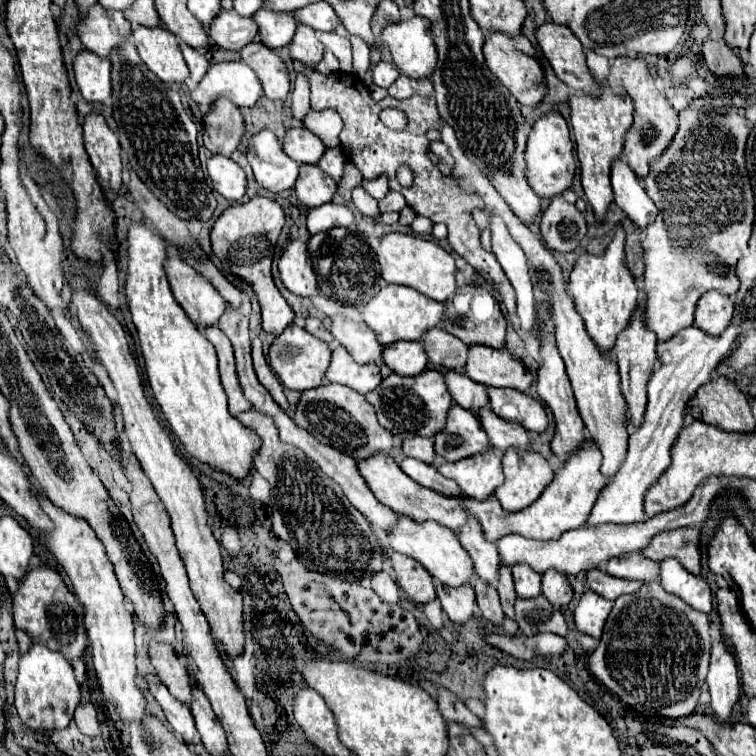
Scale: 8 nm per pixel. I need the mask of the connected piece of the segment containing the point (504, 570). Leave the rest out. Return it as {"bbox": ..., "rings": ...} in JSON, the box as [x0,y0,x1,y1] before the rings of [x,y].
{"bbox":[497,563,517,619],"rings":[[[501,563],[499,567],[499,581],[497,581],[497,593],[501,597],[501,605],[507,617],[515,619],[515,611],[513,611],[513,603],[517,599],[517,593],[513,589],[513,579],[511,579],[511,569],[509,565]]]}

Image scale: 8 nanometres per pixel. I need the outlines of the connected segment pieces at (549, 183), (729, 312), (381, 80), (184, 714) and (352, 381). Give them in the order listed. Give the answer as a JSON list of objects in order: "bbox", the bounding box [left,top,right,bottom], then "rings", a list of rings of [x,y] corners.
[{"bbox":[525,111,573,199],"rings":[[[551,111],[543,115],[539,121],[535,121],[533,131],[529,133],[529,139],[527,139],[527,149],[525,149],[525,175],[527,175],[529,185],[539,197],[553,199],[571,187],[573,183],[573,143],[569,137],[567,123],[557,111]]]},{"bbox":[695,291,733,337],"rings":[[[707,291],[695,311],[695,327],[705,331],[711,337],[719,337],[733,319],[733,303],[727,295],[719,295],[719,291]]]},{"bbox":[373,61,399,87],"rings":[[[381,61],[379,65],[373,67],[373,83],[379,87],[389,87],[391,83],[395,83],[399,77],[399,71],[393,67],[391,61]]]},{"bbox":[147,675,195,743],"rings":[[[147,675],[149,681],[149,691],[151,695],[159,701],[169,725],[173,727],[175,733],[179,733],[187,743],[193,743],[195,739],[195,723],[191,717],[191,711],[185,703],[181,703],[179,699],[175,699],[169,689],[161,683],[161,679],[157,675]]]},{"bbox":[325,345,381,395],"rings":[[[341,345],[333,351],[333,359],[331,359],[331,365],[329,365],[325,375],[331,383],[349,385],[351,389],[355,389],[363,395],[373,391],[373,387],[377,387],[381,383],[379,365],[375,365],[375,363],[367,363],[367,365],[355,363],[353,357],[347,353],[347,349],[341,347]]]}]

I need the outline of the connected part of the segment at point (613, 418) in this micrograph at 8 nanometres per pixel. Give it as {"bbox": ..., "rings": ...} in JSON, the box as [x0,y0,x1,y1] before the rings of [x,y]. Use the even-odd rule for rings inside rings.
{"bbox":[441,123,629,477],"rings":[[[443,123],[443,129],[441,129],[441,141],[451,149],[451,155],[455,157],[455,171],[453,175],[461,181],[461,185],[469,191],[477,191],[483,201],[485,201],[485,209],[495,213],[495,215],[501,215],[501,219],[505,221],[509,233],[513,235],[513,239],[517,239],[517,243],[521,245],[521,249],[525,251],[529,263],[547,273],[551,277],[551,303],[553,303],[553,325],[555,325],[555,331],[557,331],[557,347],[559,347],[559,353],[567,365],[567,375],[569,375],[569,381],[573,385],[573,393],[575,393],[575,399],[577,399],[577,409],[579,409],[579,415],[589,431],[589,435],[597,441],[601,453],[603,453],[603,465],[601,465],[601,471],[603,475],[607,477],[613,477],[617,475],[621,463],[625,461],[625,455],[627,455],[627,437],[629,437],[629,429],[627,429],[627,403],[621,395],[621,389],[619,389],[619,375],[617,375],[617,365],[611,357],[603,355],[601,351],[597,351],[597,345],[593,341],[589,341],[589,335],[585,331],[585,325],[581,323],[581,317],[577,315],[575,307],[573,307],[573,301],[569,299],[569,293],[565,291],[565,281],[563,281],[563,275],[561,275],[561,269],[553,257],[553,253],[541,243],[541,239],[537,239],[537,235],[533,235],[521,221],[519,217],[507,207],[507,203],[503,201],[503,197],[491,187],[489,179],[485,175],[481,175],[481,171],[477,167],[473,167],[473,163],[469,163],[469,159],[465,157],[465,153],[461,151],[461,145],[457,141],[457,137],[453,135],[453,129]]]}

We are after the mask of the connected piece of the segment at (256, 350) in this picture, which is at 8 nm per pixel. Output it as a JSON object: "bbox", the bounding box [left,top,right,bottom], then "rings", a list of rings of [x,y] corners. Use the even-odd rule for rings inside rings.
{"bbox":[251,337,289,411],"rings":[[[253,337],[251,347],[253,347],[251,355],[253,355],[253,367],[255,367],[255,373],[257,373],[257,379],[273,395],[273,399],[279,403],[279,407],[283,407],[287,411],[289,403],[287,403],[285,395],[283,395],[283,385],[279,383],[279,379],[275,377],[275,373],[271,371],[271,367],[265,361],[265,355],[263,355],[263,349],[261,349],[261,339]]]}

